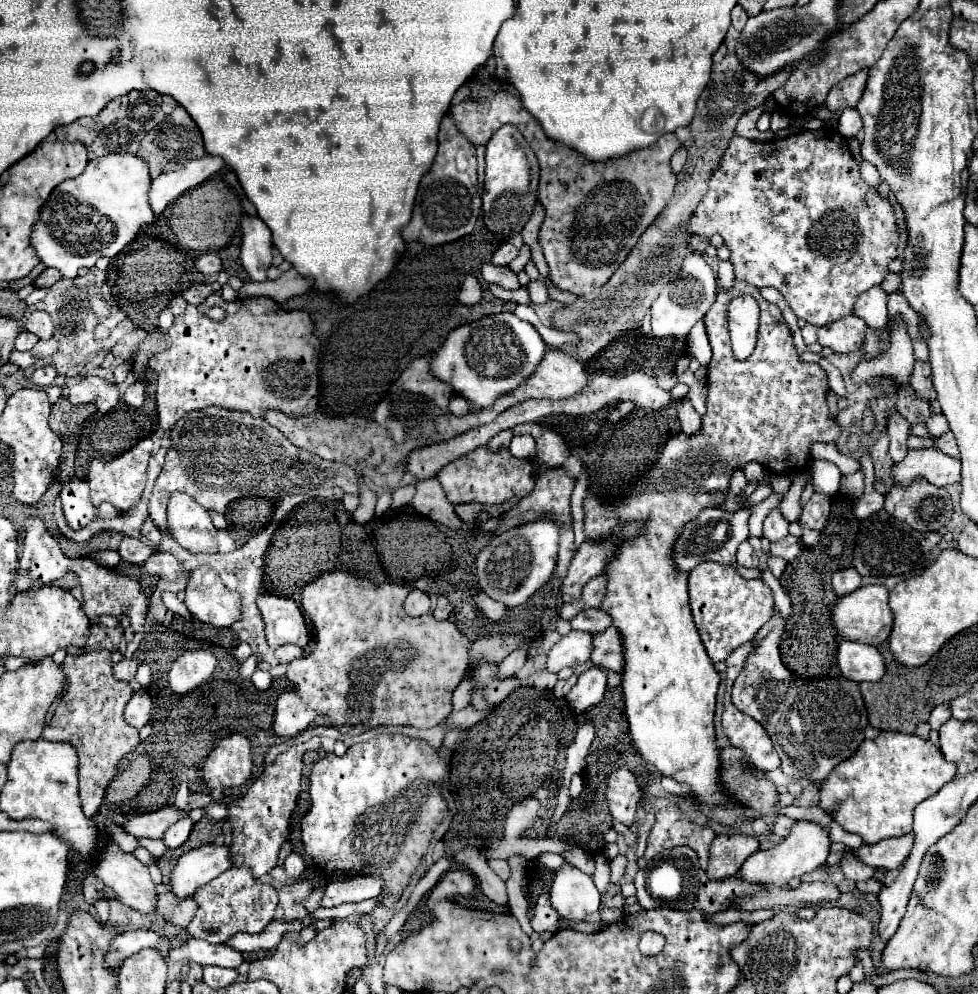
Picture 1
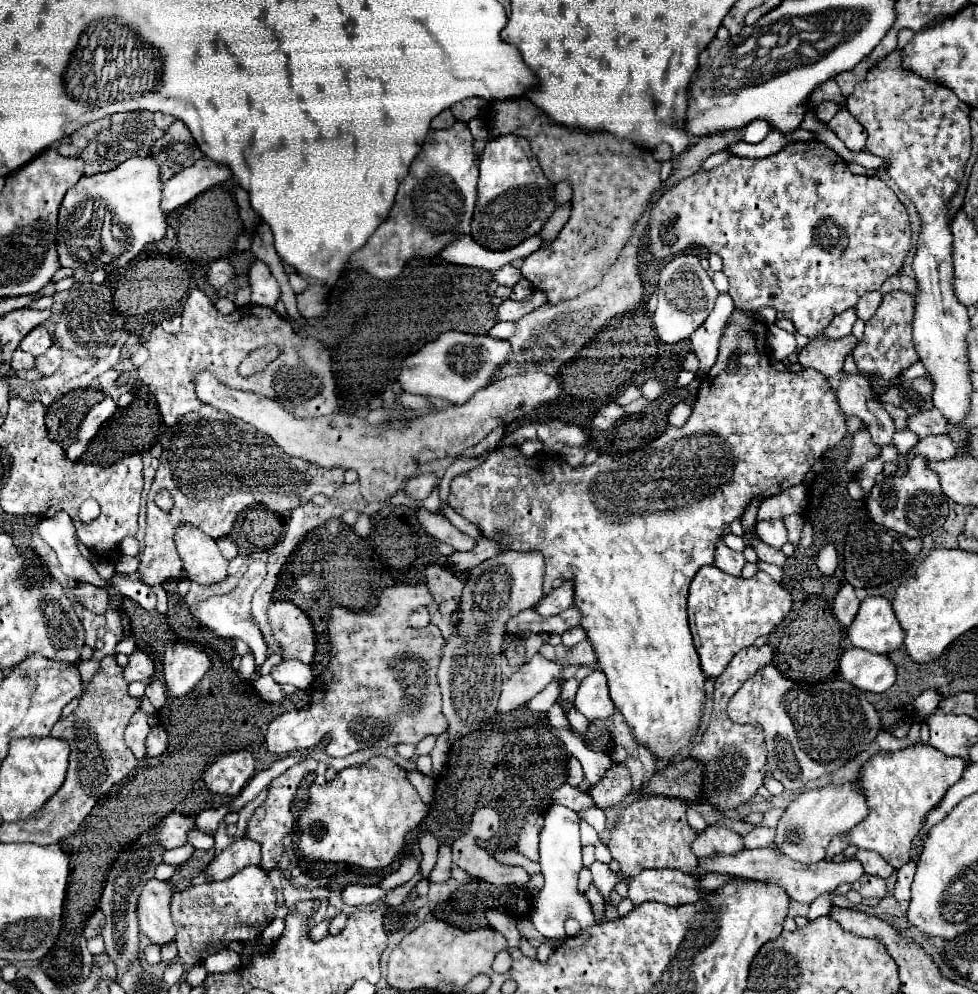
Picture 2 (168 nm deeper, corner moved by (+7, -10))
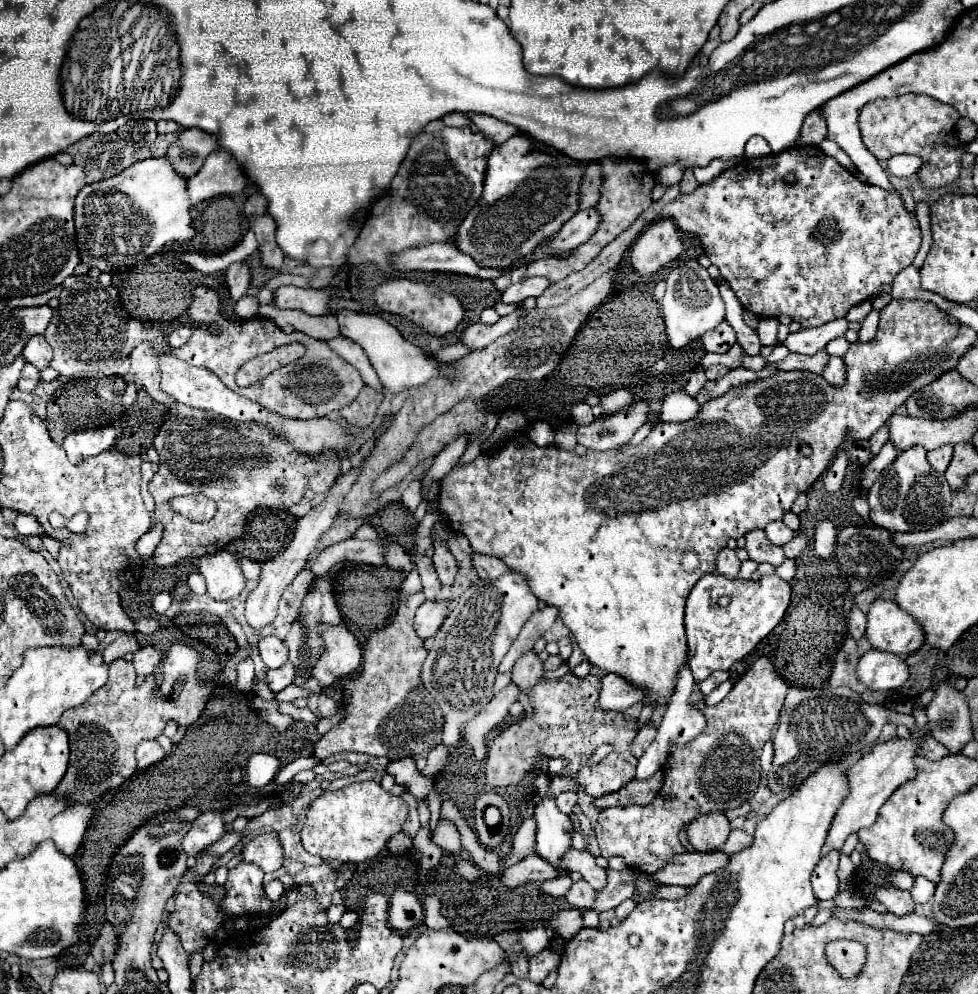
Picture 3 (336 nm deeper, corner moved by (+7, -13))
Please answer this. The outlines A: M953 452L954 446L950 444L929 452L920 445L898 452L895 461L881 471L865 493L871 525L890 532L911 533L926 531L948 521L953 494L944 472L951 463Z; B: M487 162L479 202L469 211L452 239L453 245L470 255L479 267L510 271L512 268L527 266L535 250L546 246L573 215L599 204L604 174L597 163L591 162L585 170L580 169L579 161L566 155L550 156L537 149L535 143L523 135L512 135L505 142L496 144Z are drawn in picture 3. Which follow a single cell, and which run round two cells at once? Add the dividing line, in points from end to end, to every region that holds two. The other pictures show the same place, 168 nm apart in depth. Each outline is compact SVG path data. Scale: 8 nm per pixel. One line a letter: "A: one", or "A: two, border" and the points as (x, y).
A: two, border (928, 452), (925, 455), (928, 462), (943, 473)
B: two, border (585, 170), (579, 187), (580, 209)

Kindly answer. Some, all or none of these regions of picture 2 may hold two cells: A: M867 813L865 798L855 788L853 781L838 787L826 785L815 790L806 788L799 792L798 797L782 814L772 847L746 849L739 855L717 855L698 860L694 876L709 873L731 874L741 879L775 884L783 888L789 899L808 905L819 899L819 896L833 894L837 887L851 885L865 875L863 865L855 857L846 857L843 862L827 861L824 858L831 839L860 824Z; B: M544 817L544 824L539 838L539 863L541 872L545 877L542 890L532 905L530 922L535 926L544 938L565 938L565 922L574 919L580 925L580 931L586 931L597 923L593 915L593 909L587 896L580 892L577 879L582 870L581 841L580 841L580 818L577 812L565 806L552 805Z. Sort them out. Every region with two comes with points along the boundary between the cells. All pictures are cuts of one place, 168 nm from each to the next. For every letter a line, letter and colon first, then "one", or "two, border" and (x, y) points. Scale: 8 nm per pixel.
A: two, border (773, 846), (779, 854), (786, 855), (791, 860), (801, 863), (814, 863), (824, 859)
B: one

